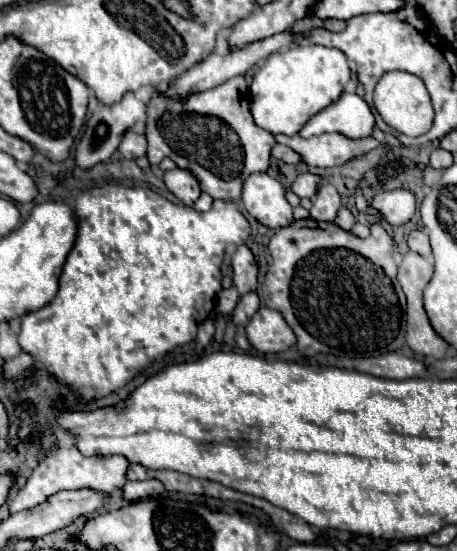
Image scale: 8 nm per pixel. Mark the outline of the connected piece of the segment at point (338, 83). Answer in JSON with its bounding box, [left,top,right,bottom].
[250,45,350,135]

